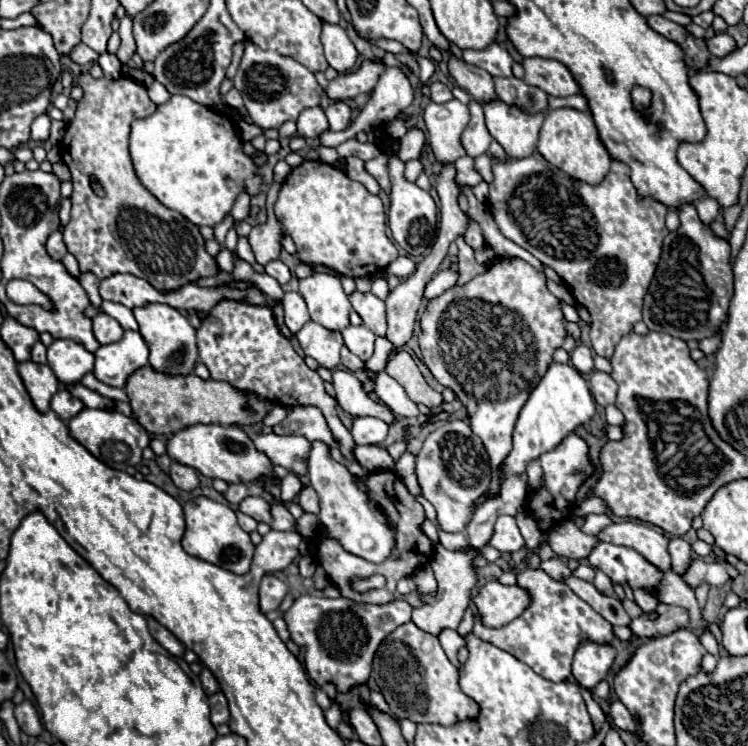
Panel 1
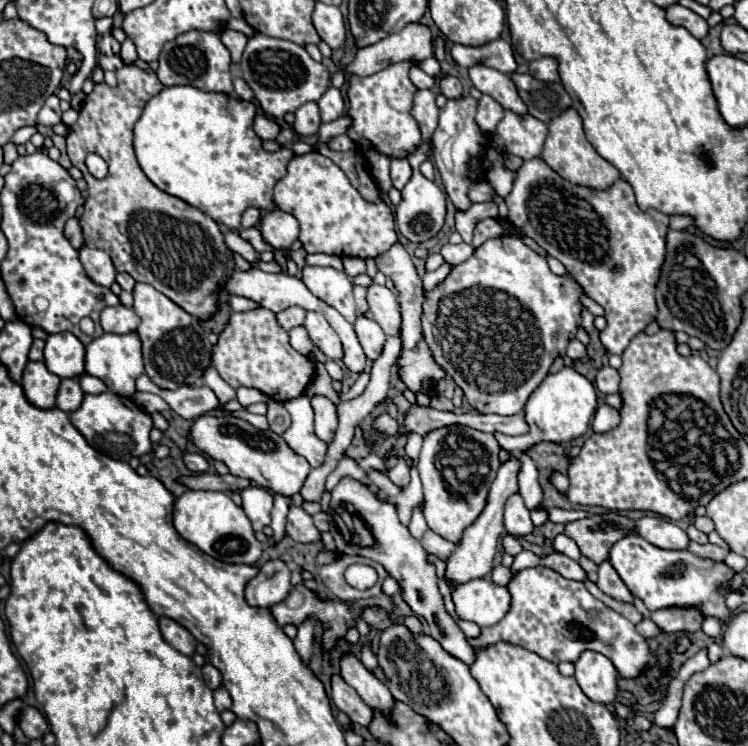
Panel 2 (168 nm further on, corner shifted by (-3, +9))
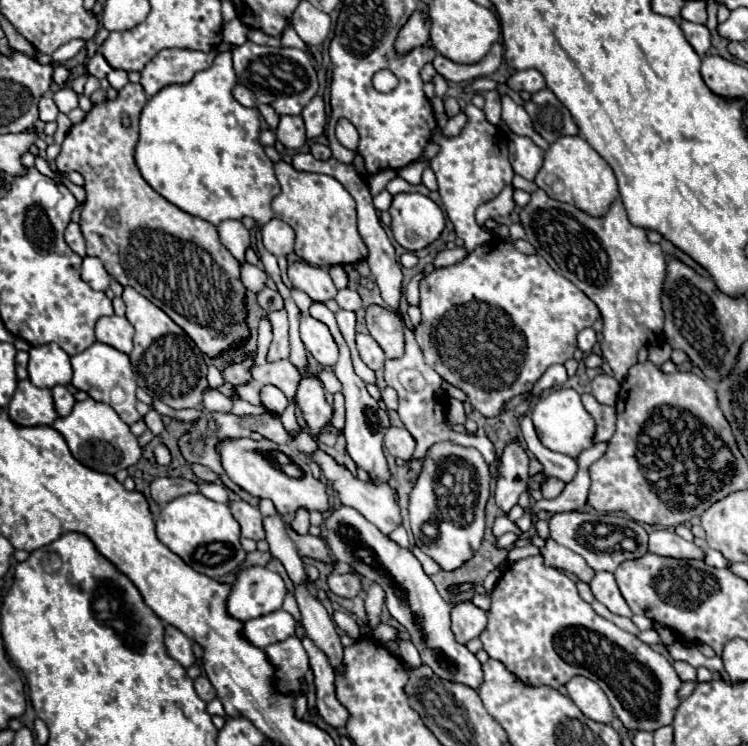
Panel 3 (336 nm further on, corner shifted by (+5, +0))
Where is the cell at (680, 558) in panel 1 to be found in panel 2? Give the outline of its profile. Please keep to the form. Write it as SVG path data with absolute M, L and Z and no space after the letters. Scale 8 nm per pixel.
M693 541L689 543L687 551L691 551L693 555L699 555L701 559L713 559L713 561L723 561L725 555L727 555L727 551L717 547L717 545L711 545L711 543L699 545L699 543L693 543Z

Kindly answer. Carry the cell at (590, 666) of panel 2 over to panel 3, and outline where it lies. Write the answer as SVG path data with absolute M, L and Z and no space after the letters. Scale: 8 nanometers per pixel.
M577 676L565 688L567 688L569 698L577 704L577 708L587 718L601 722L601 724L611 724L611 720L615 718L613 708L609 704L605 692L593 680Z

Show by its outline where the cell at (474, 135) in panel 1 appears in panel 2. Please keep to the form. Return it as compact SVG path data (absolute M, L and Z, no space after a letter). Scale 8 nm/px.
M483 95L479 99L479 107L477 107L477 125L485 135L491 135L497 127L497 123L503 119L503 107L489 95Z

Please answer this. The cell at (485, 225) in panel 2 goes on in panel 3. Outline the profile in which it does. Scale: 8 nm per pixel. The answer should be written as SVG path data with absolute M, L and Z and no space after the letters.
M469 104L465 108L465 114L469 118L467 126L461 130L455 138L443 138L439 128L433 134L433 140L441 146L441 152L431 160L431 168L439 182L439 194L445 206L445 212L449 220L455 226L457 236L465 242L465 250L473 252L477 246L491 242L491 234L487 234L485 228L481 228L475 220L477 206L493 200L507 184L511 184L515 172L509 164L509 152L507 152L507 136L499 126L493 126L487 122L485 128L485 112Z

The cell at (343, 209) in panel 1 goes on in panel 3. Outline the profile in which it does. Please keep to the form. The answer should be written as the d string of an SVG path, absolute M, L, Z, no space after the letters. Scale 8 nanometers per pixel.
M287 162L275 164L275 176L281 184L281 194L273 198L271 206L275 218L287 222L295 234L295 254L319 268L355 264L367 258L367 246L357 232L355 200L351 194L331 176L297 172Z

